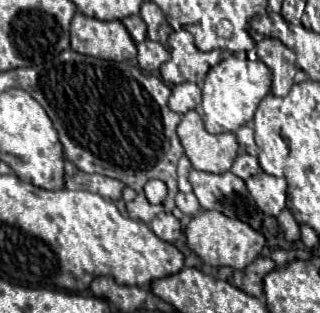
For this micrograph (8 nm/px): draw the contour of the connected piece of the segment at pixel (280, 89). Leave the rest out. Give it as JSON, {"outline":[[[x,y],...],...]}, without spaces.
{"outline":[[[263,38],[257,42],[257,56],[265,62],[273,72],[273,86],[271,92],[275,96],[287,96],[289,88],[293,86],[295,68],[295,52],[281,44],[277,38]]]}

